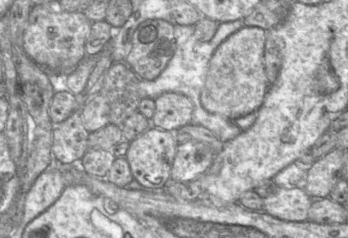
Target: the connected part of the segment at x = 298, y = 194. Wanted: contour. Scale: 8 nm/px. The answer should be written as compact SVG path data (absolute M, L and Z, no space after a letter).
M303 186L291 189L278 187L274 194L264 198L262 210L284 221L302 222L308 220L313 200Z

